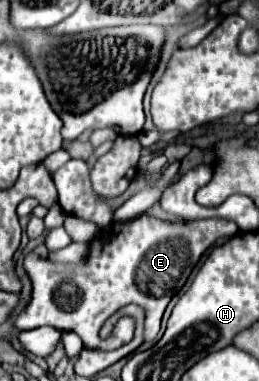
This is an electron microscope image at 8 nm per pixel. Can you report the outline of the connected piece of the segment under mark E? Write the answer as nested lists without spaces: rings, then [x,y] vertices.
[[[142,214],[130,222],[112,222],[112,226],[100,228],[96,238],[90,244],[90,254],[88,258],[78,264],[54,264],[50,260],[38,258],[32,252],[24,260],[24,270],[32,280],[32,296],[26,308],[20,312],[16,318],[16,328],[18,330],[32,330],[40,326],[52,326],[56,330],[72,330],[76,332],[86,348],[102,348],[106,350],[104,340],[100,338],[100,328],[102,324],[122,306],[126,304],[138,304],[146,310],[146,330],[144,330],[144,340],[152,342],[156,334],[160,332],[160,320],[162,314],[172,300],[172,296],[184,286],[188,280],[192,268],[198,264],[198,258],[202,252],[212,246],[218,238],[230,238],[238,232],[238,226],[230,220],[222,218],[210,218],[210,220],[196,220],[196,222],[164,222],[158,218],[152,218],[148,214]]]

